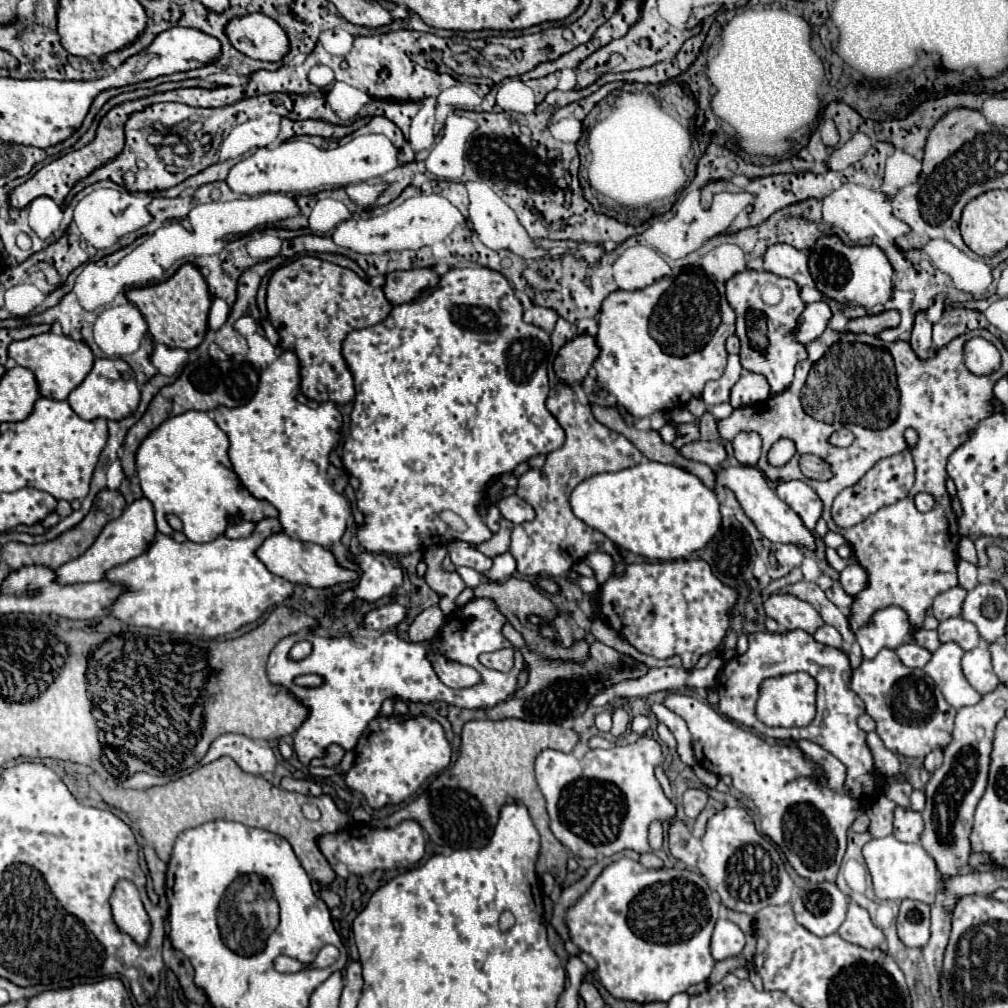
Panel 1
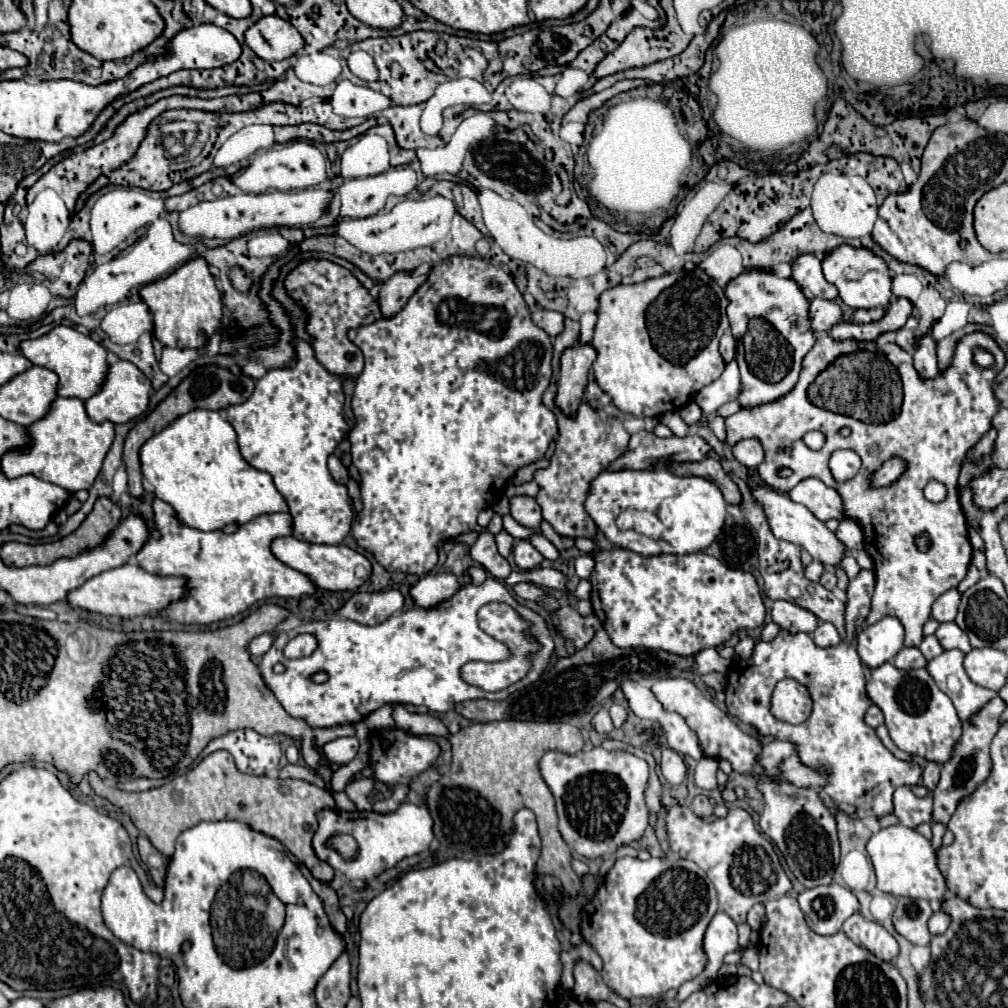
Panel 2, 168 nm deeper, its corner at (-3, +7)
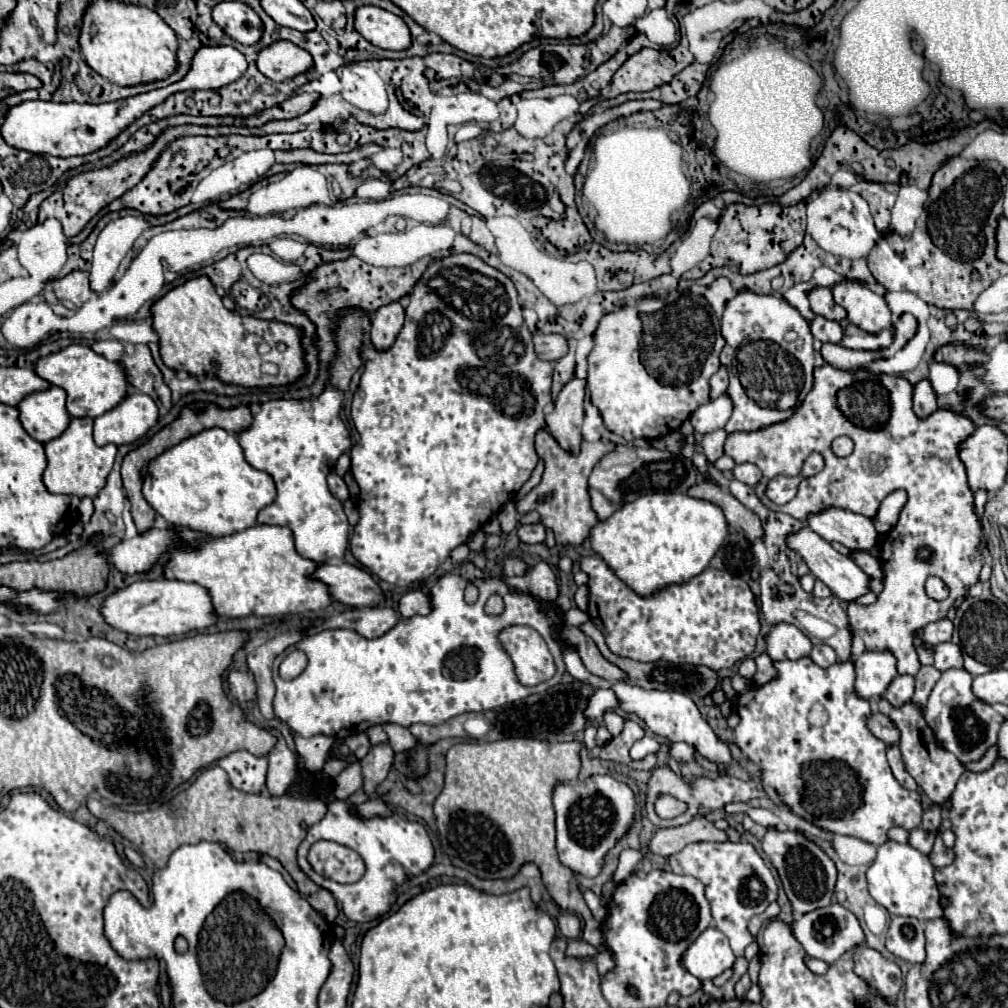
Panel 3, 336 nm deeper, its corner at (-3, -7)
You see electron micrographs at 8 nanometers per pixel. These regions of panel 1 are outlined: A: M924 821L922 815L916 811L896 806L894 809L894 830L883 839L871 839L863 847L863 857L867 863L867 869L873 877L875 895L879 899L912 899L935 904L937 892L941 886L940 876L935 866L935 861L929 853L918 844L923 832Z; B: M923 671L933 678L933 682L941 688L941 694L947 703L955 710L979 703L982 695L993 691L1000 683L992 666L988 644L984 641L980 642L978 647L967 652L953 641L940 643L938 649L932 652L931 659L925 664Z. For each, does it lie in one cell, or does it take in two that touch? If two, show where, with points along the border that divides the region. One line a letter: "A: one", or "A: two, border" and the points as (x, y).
A: two, border (891, 834), (903, 842), (917, 843)
B: two, border (966, 652), (960, 661), (962, 673), (966, 680), (981, 695)

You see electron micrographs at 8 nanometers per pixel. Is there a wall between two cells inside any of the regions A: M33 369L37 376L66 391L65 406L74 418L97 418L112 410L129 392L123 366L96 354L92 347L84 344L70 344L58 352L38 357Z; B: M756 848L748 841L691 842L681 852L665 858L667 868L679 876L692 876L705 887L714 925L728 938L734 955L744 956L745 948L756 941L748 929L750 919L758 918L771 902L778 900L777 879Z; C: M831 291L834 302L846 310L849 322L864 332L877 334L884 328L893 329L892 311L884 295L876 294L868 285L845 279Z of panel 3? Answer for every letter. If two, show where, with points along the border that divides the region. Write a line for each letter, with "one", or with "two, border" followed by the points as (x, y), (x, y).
A: one
B: one
C: one

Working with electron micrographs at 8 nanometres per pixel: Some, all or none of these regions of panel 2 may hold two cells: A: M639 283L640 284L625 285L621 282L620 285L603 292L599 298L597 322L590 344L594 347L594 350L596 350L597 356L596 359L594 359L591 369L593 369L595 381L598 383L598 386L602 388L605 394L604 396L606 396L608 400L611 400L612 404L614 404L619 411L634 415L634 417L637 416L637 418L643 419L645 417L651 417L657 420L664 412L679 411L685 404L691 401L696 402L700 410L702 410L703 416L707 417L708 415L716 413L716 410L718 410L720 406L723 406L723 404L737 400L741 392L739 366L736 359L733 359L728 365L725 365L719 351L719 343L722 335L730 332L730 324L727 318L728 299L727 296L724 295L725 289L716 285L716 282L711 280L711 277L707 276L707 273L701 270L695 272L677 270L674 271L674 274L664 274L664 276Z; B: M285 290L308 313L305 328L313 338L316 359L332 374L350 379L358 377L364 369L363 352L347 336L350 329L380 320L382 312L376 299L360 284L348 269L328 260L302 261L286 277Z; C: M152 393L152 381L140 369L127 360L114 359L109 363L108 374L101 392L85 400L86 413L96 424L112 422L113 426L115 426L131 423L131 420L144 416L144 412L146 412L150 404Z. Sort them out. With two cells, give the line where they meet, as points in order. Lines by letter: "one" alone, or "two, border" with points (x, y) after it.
A: two, border (725, 365), (718, 377), (704, 385), (693, 396), (693, 400)
B: one
C: one

